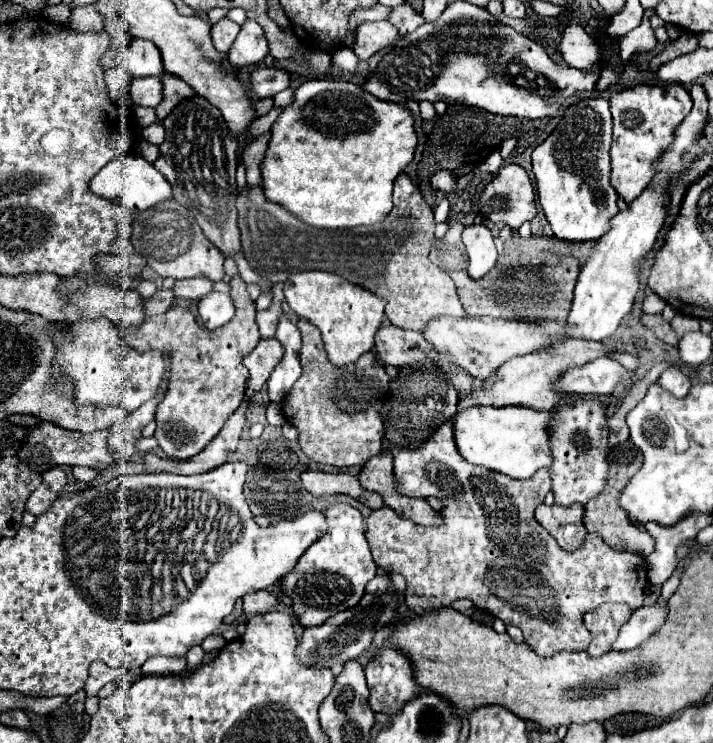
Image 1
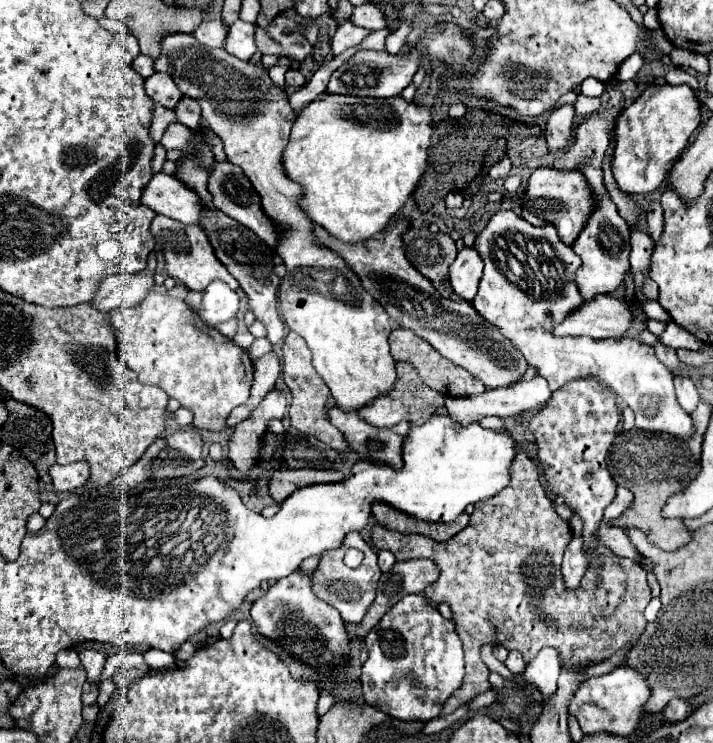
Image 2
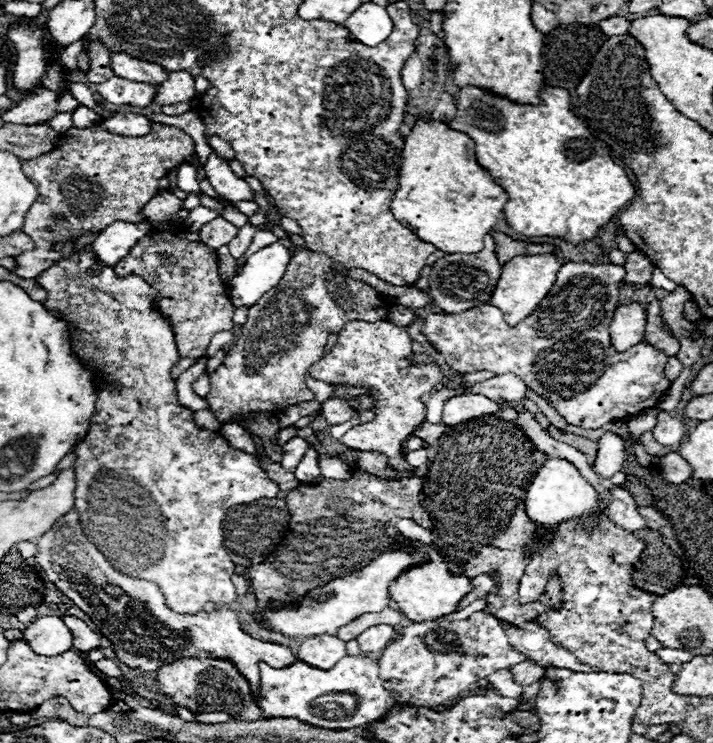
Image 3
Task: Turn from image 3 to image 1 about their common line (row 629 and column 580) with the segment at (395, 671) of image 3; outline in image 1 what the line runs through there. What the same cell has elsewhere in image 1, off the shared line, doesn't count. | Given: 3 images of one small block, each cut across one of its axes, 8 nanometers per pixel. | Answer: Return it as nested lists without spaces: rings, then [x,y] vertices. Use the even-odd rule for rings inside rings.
[[[576,398],[572,404],[564,404],[564,408],[552,410],[556,416],[556,436],[552,436],[552,456],[554,464],[550,468],[552,476],[552,492],[558,504],[586,504],[592,496],[598,496],[604,488],[604,480],[608,474],[606,454],[606,408],[604,402],[592,398]]]

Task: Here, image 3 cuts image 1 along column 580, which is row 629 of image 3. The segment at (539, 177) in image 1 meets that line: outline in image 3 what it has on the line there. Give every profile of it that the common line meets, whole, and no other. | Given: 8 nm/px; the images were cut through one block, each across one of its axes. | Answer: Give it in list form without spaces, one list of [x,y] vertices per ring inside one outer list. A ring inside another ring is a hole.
[[[74,508],[36,544],[38,550],[34,560],[44,570],[44,576],[92,618],[92,622],[100,628],[100,634],[112,642],[118,662],[128,668],[146,674],[156,672],[164,664],[172,664],[178,658],[222,658],[230,660],[240,674],[248,678],[250,690],[256,694],[260,688],[260,662],[266,662],[272,668],[284,668],[296,662],[290,648],[248,636],[240,628],[240,622],[234,616],[236,612],[228,608],[212,614],[176,614],[168,610],[164,596],[154,582],[128,578],[106,562],[98,548],[88,542],[80,530]]]

